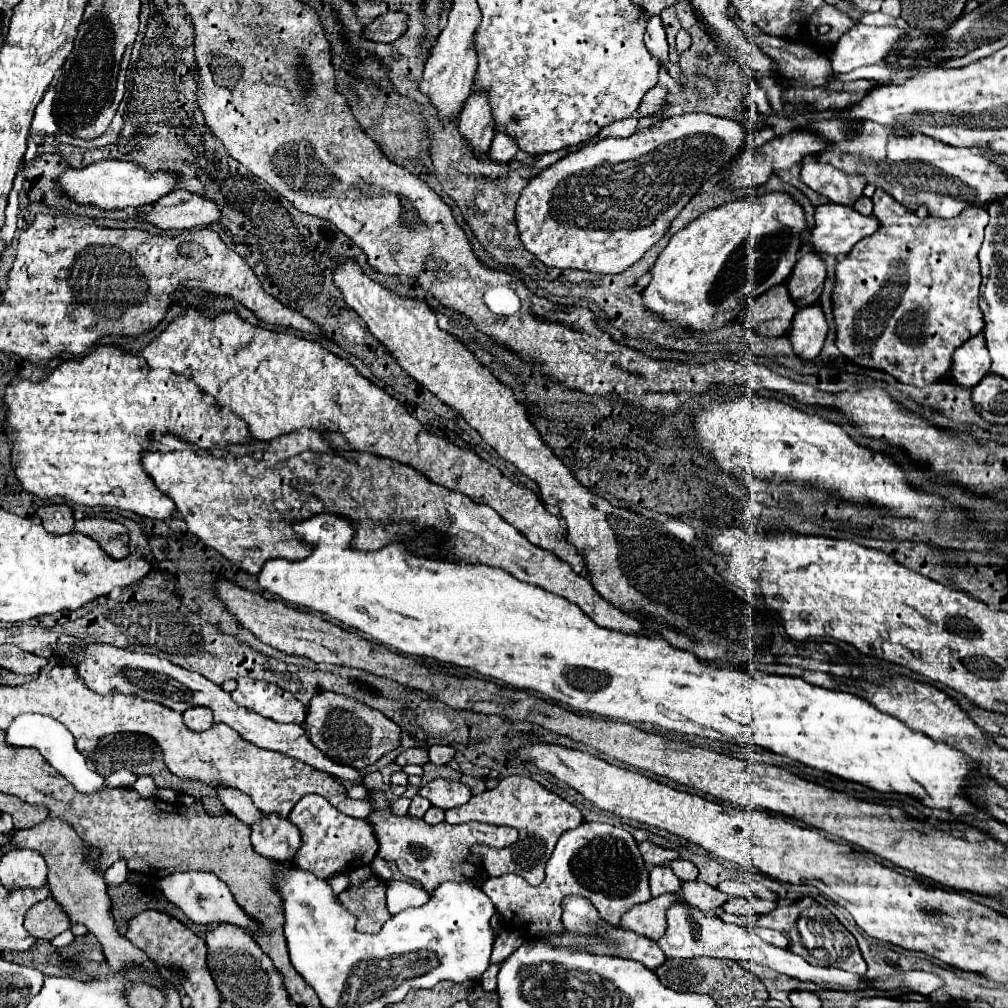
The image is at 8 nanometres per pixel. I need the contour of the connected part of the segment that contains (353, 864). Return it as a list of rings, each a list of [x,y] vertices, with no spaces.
[[[305,795],[289,813],[289,821],[301,831],[301,847],[295,853],[293,863],[297,869],[309,871],[319,879],[329,879],[333,875],[365,867],[375,859],[379,851],[375,827],[367,819],[341,813],[321,795]]]

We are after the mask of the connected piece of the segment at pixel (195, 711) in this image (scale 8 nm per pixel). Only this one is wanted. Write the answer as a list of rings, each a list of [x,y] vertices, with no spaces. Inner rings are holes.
[[[191,707],[183,713],[183,721],[191,731],[207,731],[213,725],[213,713],[207,707]]]

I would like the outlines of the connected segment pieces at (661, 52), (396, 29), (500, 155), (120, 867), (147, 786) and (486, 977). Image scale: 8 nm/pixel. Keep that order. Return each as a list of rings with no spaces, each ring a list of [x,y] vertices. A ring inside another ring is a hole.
[[[649,17],[647,27],[645,27],[645,47],[653,57],[669,57],[667,55],[667,39],[665,39],[665,29],[661,25],[659,17]]]
[[[403,11],[385,13],[367,25],[367,37],[379,43],[393,43],[397,37],[405,35],[409,15]]]
[[[495,131],[495,139],[489,149],[489,157],[495,161],[511,161],[517,153],[517,141],[513,137],[507,137],[503,131]]]
[[[115,861],[115,863],[103,873],[107,885],[121,885],[121,883],[127,879],[127,875],[129,875],[129,871],[127,871],[127,863],[125,863],[125,861]]]
[[[149,776],[139,777],[135,783],[133,783],[133,789],[143,795],[143,797],[155,797],[157,795],[157,787],[153,779]]]
[[[491,965],[491,967],[483,973],[483,977],[481,977],[483,989],[487,989],[487,991],[495,991],[495,989],[497,989],[497,971],[499,971],[499,967],[497,967],[497,965]]]

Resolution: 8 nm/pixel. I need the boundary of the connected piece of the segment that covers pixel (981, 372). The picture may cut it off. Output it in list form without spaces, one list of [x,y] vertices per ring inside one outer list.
[[[979,333],[955,351],[955,365],[951,365],[951,379],[961,385],[977,385],[991,369],[985,335]]]

